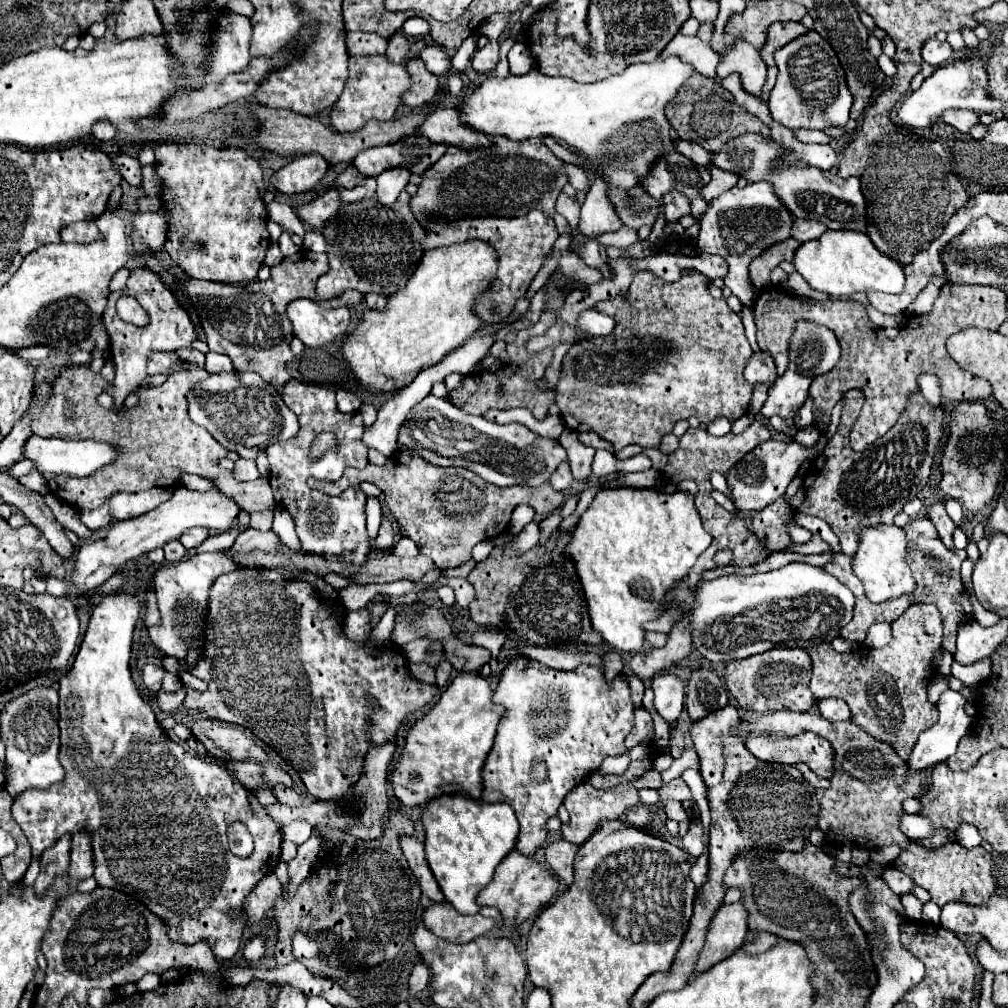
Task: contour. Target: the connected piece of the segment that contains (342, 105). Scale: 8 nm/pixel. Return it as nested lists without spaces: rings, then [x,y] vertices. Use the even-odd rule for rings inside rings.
[[[349,57],[349,77],[331,111],[331,123],[339,133],[359,131],[369,119],[389,121],[401,105],[401,95],[411,87],[411,75],[403,65],[387,63],[385,57]]]

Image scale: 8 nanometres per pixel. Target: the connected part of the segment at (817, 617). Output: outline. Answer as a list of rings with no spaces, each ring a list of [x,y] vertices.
[[[789,563],[777,571],[747,577],[719,577],[699,583],[695,589],[681,583],[667,599],[673,605],[681,603],[693,609],[693,647],[713,663],[745,659],[775,647],[809,649],[821,641],[831,643],[851,621],[855,607],[855,597],[847,585],[837,581],[837,577],[829,577],[823,567],[807,563]]]

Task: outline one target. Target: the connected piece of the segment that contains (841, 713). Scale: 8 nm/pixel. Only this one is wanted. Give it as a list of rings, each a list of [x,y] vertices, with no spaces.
[[[823,699],[817,703],[819,705],[819,711],[821,715],[831,721],[831,723],[837,723],[837,721],[849,721],[851,717],[851,711],[847,707],[845,701],[841,699]]]

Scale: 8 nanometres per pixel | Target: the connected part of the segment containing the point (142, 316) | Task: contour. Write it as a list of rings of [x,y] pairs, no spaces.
[[[121,297],[117,301],[117,313],[123,321],[127,323],[133,323],[133,325],[141,325],[145,327],[149,323],[149,317],[147,313],[141,309],[141,305],[133,299],[133,297]]]

